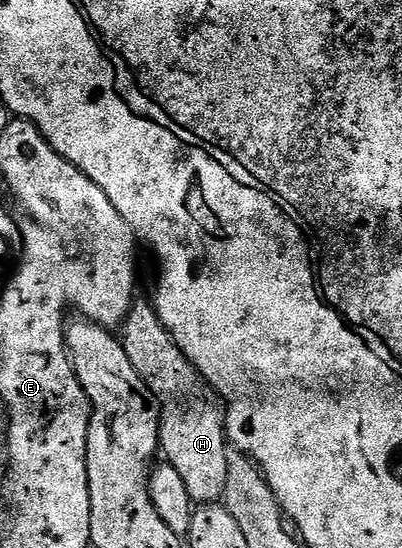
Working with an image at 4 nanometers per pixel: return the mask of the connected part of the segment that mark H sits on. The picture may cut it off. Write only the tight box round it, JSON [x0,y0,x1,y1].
[121,302,229,504]

